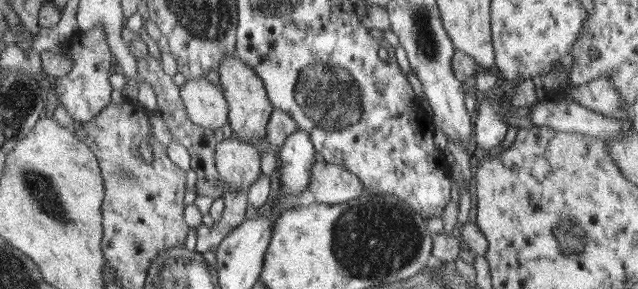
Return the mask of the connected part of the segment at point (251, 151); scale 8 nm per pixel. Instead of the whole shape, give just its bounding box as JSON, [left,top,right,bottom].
[217,134,262,191]

